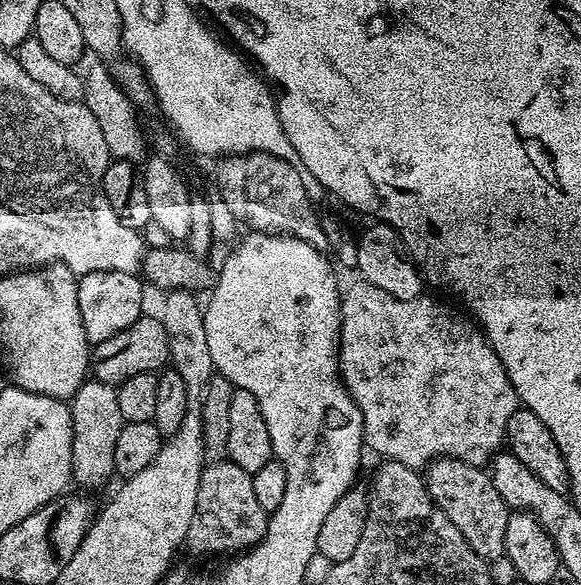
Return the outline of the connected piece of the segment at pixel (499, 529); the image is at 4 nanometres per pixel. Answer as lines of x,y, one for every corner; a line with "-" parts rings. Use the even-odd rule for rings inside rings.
435,459
424,468
425,488
433,499
433,504
463,533
467,545
483,560
494,559
505,553
507,521
511,509
499,497
493,476
488,470
464,463
458,459

